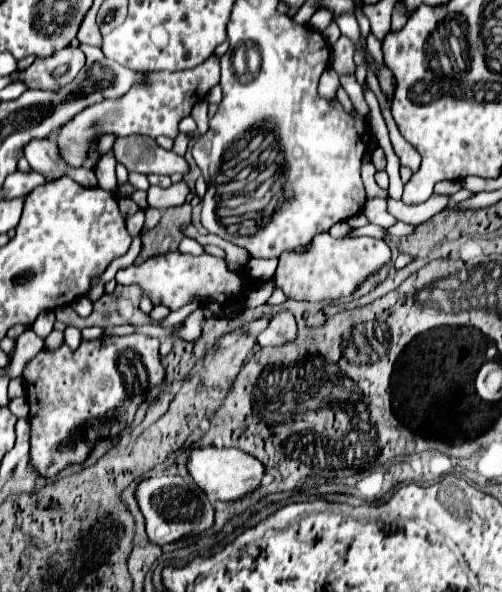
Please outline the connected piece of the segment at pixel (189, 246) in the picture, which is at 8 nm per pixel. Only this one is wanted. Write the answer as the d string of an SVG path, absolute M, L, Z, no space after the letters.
M187 237L180 242L178 250L183 254L191 254L194 256L199 256L204 253L203 246L196 240Z

